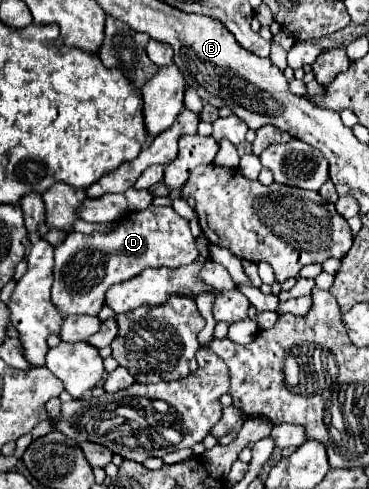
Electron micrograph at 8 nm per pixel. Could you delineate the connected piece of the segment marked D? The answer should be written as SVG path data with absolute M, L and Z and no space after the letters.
M150 205L144 211L124 215L108 233L68 233L66 239L54 247L54 283L50 297L62 317L96 315L104 305L104 293L110 285L132 279L146 267L178 269L196 259L196 239L190 233L188 221L172 207Z

